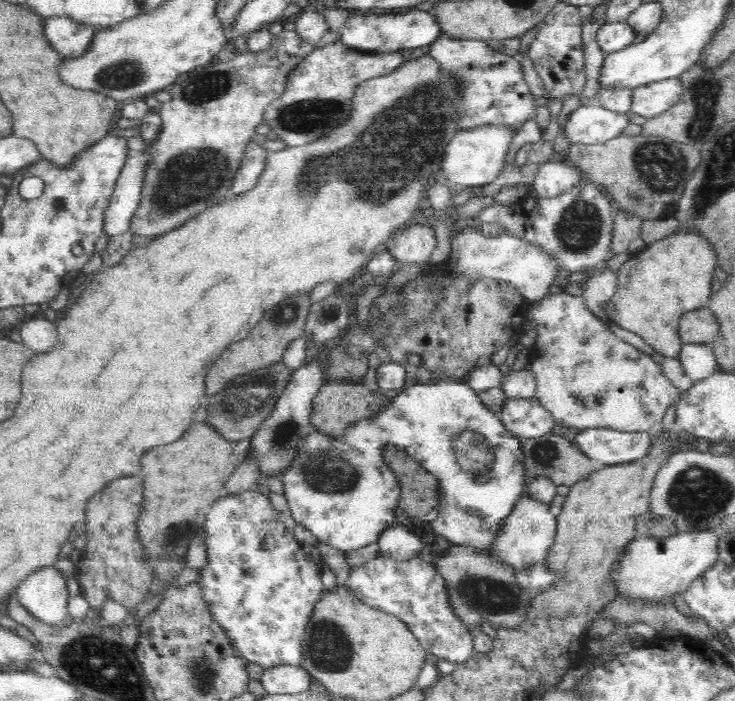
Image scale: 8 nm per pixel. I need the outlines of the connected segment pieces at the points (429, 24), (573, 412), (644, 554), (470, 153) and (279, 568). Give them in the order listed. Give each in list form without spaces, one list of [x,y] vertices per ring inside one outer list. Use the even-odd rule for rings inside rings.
[[[416,9],[411,10],[408,13],[398,15],[386,14],[386,16],[374,16],[374,14],[366,14],[366,16],[362,16],[362,14],[356,14],[350,17],[344,26],[336,25],[336,27],[341,35],[340,41],[342,41],[342,44],[358,51],[376,51],[379,53],[400,52],[404,48],[413,49],[418,53],[418,48],[422,48],[422,51],[426,50],[427,47],[436,40],[436,38],[443,35],[437,19],[430,14],[430,12],[423,12],[422,10]]]
[[[562,292],[548,294],[532,303],[527,312],[529,320],[536,320],[537,339],[529,351],[528,368],[534,373],[536,399],[552,413],[562,426],[574,428],[611,428],[619,431],[653,432],[664,420],[670,404],[676,404],[683,390],[678,390],[666,378],[661,366],[638,347],[614,336],[605,320],[598,318],[588,307],[582,296]]]
[[[705,530],[702,532],[677,533],[667,538],[646,538],[634,540],[626,550],[624,556],[620,556],[614,564],[614,572],[610,574],[610,581],[614,581],[614,587],[618,597],[626,599],[642,599],[642,601],[667,601],[673,599],[676,594],[683,593],[693,580],[696,580],[703,572],[706,572],[712,564],[718,561],[719,530]]]
[[[483,125],[472,130],[459,131],[445,148],[441,169],[445,180],[459,188],[484,186],[492,182],[503,170],[508,152],[517,135],[506,125]]]
[[[246,490],[238,496],[221,496],[212,504],[205,518],[207,562],[201,569],[204,601],[216,620],[232,639],[238,654],[249,663],[256,663],[264,670],[276,665],[302,667],[301,640],[305,626],[310,622],[314,606],[324,588],[320,579],[321,565],[308,566],[306,552],[296,542],[291,530],[279,520],[269,498],[257,490]]]

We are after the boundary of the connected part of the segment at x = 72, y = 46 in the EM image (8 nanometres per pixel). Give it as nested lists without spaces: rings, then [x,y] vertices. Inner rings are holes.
[[[68,17],[50,18],[44,28],[49,44],[69,59],[78,59],[87,54],[98,32],[98,28]]]

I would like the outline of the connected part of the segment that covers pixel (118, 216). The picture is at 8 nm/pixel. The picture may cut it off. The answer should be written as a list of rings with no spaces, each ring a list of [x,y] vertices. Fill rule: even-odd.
[[[148,151],[133,153],[127,157],[114,194],[110,198],[110,204],[104,212],[103,232],[108,235],[108,238],[130,230],[130,220],[140,204],[148,162],[150,162]]]

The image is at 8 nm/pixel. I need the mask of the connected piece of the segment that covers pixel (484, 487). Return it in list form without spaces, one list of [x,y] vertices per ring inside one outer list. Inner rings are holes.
[[[465,380],[414,381],[392,395],[392,400],[378,414],[346,427],[345,433],[338,438],[326,438],[324,433],[312,434],[311,431],[310,436],[302,440],[302,450],[297,450],[297,456],[282,478],[283,496],[295,522],[310,530],[318,542],[344,553],[377,542],[388,527],[401,523],[394,512],[401,496],[401,485],[382,455],[391,447],[404,450],[439,481],[443,514],[436,515],[435,522],[431,522],[434,532],[458,546],[472,547],[480,552],[492,548],[501,524],[512,514],[524,490],[526,473],[521,439],[506,429],[499,414],[484,407],[482,399]]]

